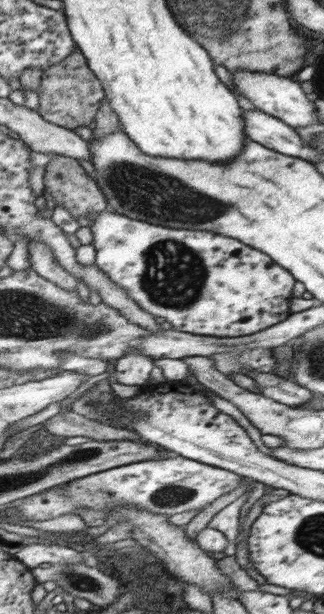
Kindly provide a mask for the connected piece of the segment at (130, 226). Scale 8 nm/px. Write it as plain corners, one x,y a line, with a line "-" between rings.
105,210
99,214
89,217
92,220
91,231
93,233
93,246
96,251
95,265
108,276
111,283
120,287
139,307
153,317
163,317
171,324
174,330
187,332
189,334
211,336
217,339
237,339
245,336
255,335
257,332
272,328
288,319
290,316
290,300
292,299
292,290
294,286
294,276
287,270
284,270
279,264
276,264
271,257
255,248
247,246
240,240
223,236
219,233
207,230
191,230
182,228
169,228
156,224
149,224
142,220
135,220
128,216
123,216

